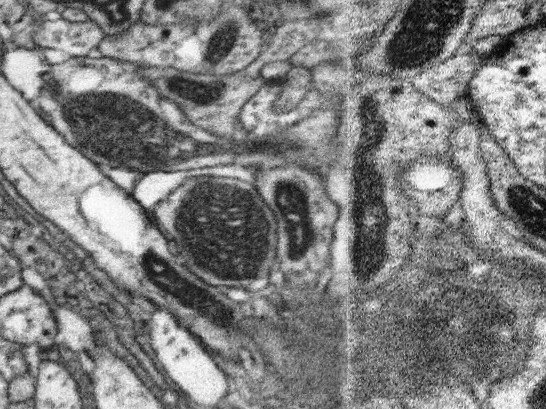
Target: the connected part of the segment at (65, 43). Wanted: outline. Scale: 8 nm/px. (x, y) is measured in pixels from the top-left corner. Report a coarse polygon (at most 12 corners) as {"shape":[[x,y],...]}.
{"shape":[[36,20],[42,49],[85,57],[105,36],[94,21]]}

